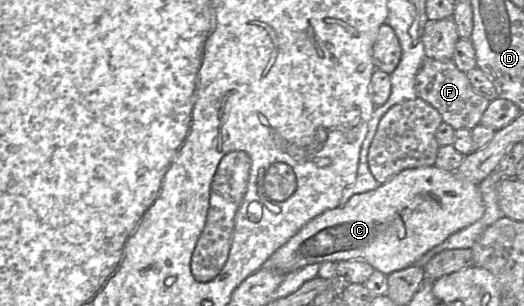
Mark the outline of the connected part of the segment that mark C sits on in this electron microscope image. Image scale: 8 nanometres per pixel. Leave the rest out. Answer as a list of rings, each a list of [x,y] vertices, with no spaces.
[[[435,165],[405,169],[375,190],[355,194],[344,206],[327,210],[311,219],[261,268],[288,274],[314,263],[362,260],[388,276],[413,266],[424,254],[449,236],[477,222],[484,212],[479,183],[468,181],[455,172]]]

